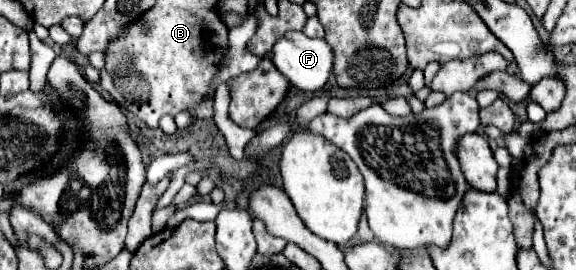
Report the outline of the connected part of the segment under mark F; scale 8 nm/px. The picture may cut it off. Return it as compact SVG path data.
M287 32L281 36L273 50L271 50L271 62L275 68L289 80L289 84L301 92L315 92L325 86L331 70L333 70L333 52L325 40L319 38L307 38L303 32Z

